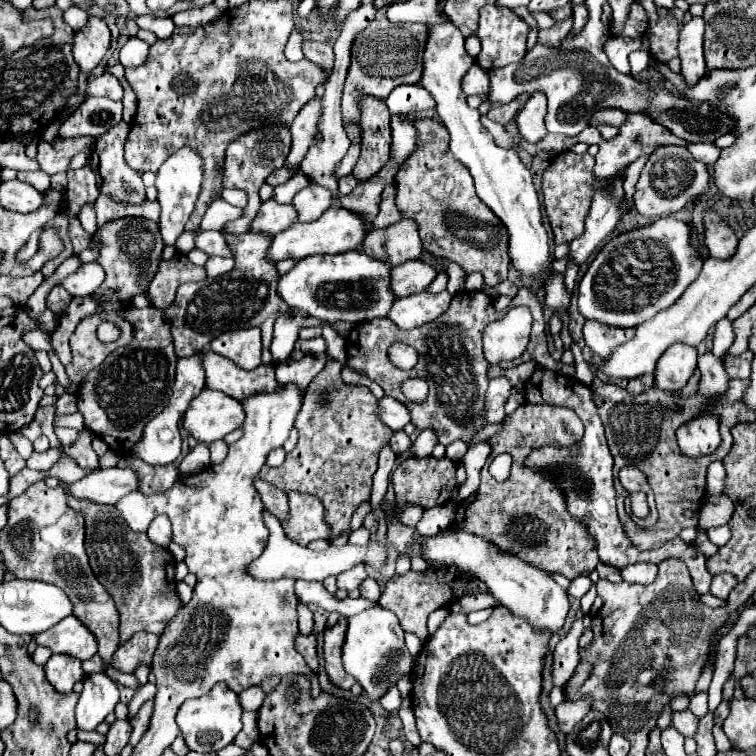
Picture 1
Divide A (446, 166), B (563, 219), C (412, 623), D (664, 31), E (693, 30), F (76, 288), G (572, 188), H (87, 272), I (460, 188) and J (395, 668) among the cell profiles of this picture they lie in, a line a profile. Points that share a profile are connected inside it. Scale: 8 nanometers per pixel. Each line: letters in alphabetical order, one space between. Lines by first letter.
A I
B G
C
D
E
F H
J

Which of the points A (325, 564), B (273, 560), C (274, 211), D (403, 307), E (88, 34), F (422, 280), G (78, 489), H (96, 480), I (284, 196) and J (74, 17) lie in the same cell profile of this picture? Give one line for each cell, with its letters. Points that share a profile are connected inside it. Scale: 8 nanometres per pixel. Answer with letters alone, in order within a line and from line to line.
A B
C
D
E
F
G H
I
J

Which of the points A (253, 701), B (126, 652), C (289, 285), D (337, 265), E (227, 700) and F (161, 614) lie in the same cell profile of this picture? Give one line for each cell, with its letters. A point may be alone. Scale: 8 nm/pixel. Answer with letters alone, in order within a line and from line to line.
A
B
C D
E
F

